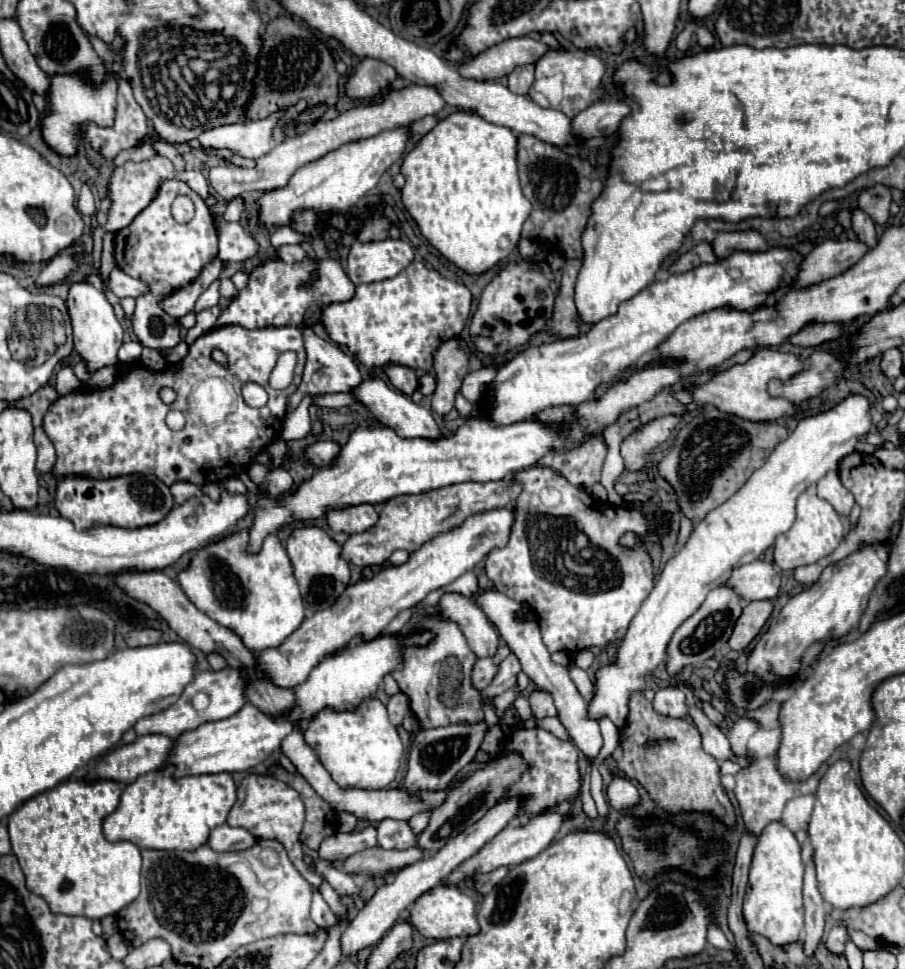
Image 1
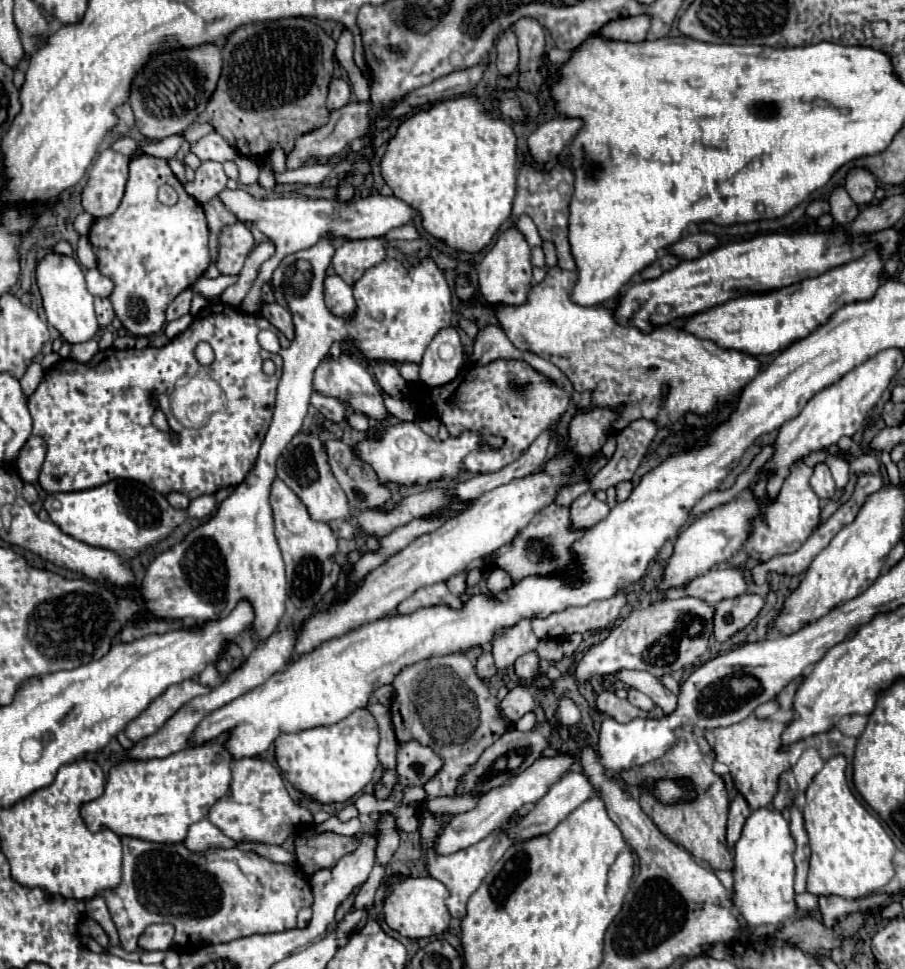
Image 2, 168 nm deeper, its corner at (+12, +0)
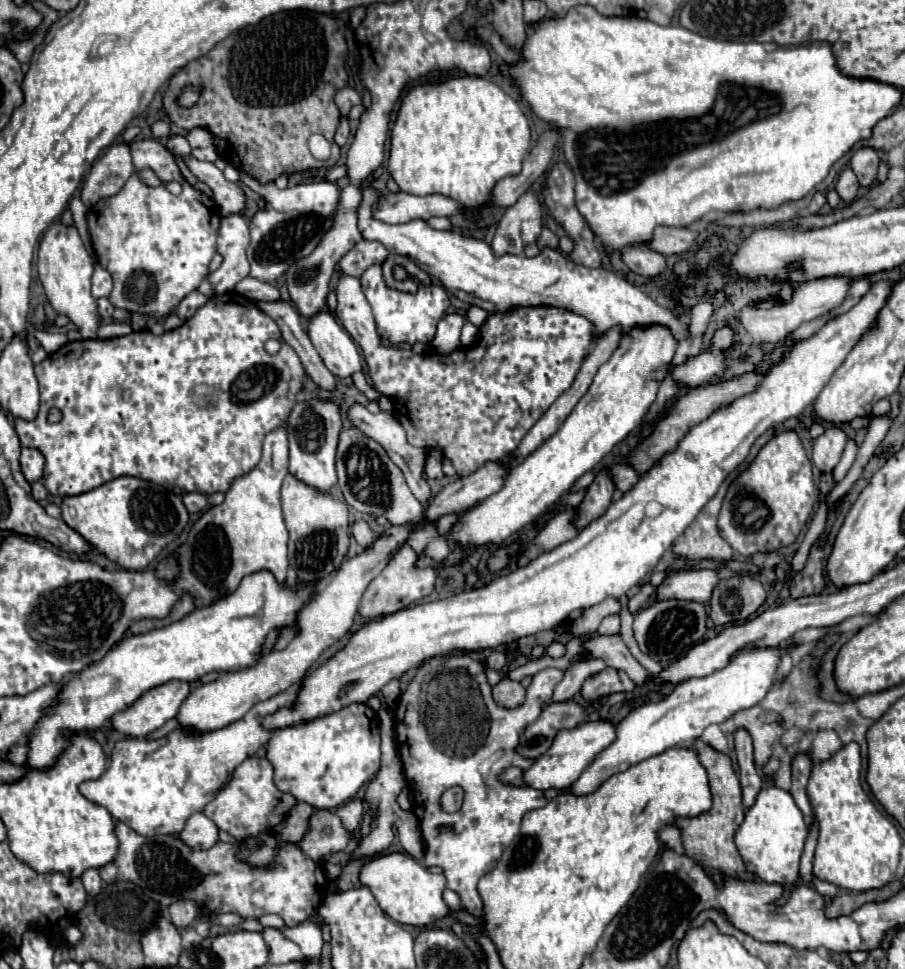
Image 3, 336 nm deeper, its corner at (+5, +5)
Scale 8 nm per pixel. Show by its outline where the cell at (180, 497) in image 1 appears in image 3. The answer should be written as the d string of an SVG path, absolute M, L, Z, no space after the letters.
M184 494L182 496L182 502L188 508L188 512L200 512L208 504L208 500L206 500L204 494Z

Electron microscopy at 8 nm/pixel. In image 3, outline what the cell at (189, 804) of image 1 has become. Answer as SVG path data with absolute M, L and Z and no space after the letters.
M298 684L272 696L272 700L256 704L248 716L242 716L216 732L194 734L178 728L160 740L120 740L114 746L112 760L104 776L80 784L80 792L86 800L104 806L114 820L128 824L142 836L180 834L186 820L192 814L202 812L204 806L214 800L220 788L230 780L230 772L234 772L248 756L254 756L256 750L272 736L270 730L262 728L262 718L282 706L290 706L296 692Z

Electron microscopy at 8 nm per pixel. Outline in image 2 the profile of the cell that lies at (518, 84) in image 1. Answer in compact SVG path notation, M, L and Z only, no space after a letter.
M505 29L497 39L497 69L501 75L511 75L519 65L519 51L517 51L517 37L513 29Z

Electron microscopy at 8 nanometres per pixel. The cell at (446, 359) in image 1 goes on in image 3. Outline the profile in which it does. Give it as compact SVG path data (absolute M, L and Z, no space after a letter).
M446 314L438 322L438 332L436 338L432 340L432 348L440 356L448 356L454 350L458 350L460 344L460 332L464 326L464 318L460 314Z

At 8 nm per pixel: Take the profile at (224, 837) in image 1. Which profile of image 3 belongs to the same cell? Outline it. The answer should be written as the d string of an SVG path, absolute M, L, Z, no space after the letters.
M202 812L188 818L188 824L184 826L184 832L180 832L180 838L190 848L212 848L218 842L218 826Z

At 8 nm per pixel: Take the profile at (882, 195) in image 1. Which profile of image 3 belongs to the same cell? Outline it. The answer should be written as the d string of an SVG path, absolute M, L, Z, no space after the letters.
M860 148L852 154L852 160L850 160L850 166L854 170L854 174L858 176L858 182L860 186L868 188L876 182L876 172L878 172L878 164L880 164L880 158L876 154L874 148Z

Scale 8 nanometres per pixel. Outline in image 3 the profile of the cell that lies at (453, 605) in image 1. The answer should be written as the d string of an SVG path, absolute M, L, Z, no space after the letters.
M404 544L400 552L394 556L394 560L380 572L380 576L376 576L376 580L372 580L372 584L364 592L362 602L360 602L360 614L368 620L374 620L380 616L394 614L410 606L412 602L430 596L436 586L438 572L434 568L416 568L414 564L416 564L416 552L408 544Z

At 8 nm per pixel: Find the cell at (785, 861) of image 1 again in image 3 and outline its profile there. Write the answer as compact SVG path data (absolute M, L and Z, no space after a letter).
M776 786L762 788L756 798L756 804L746 810L746 818L736 832L736 848L748 872L752 872L758 880L766 884L780 884L784 888L784 898L776 900L774 904L788 902L786 896L790 888L798 884L798 864L806 836L808 836L808 828L790 792L784 792Z

